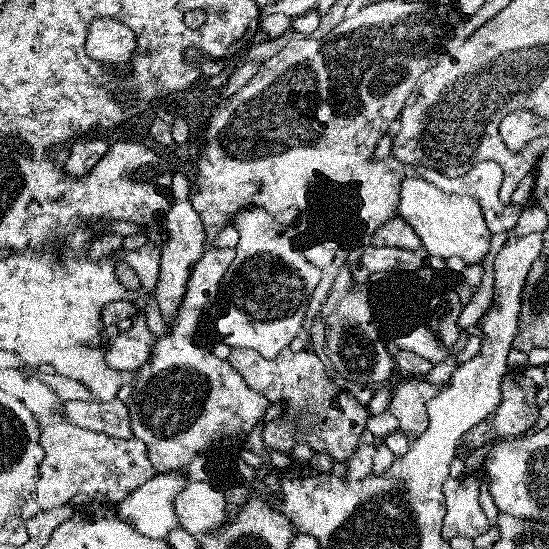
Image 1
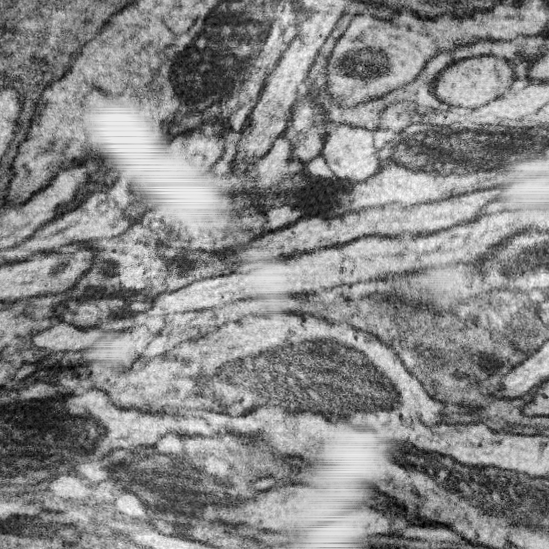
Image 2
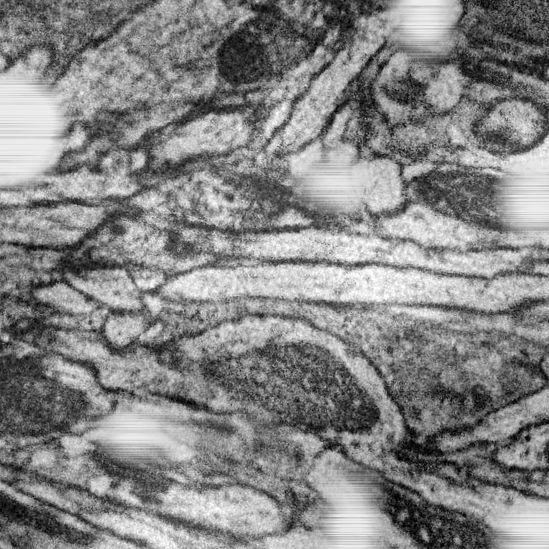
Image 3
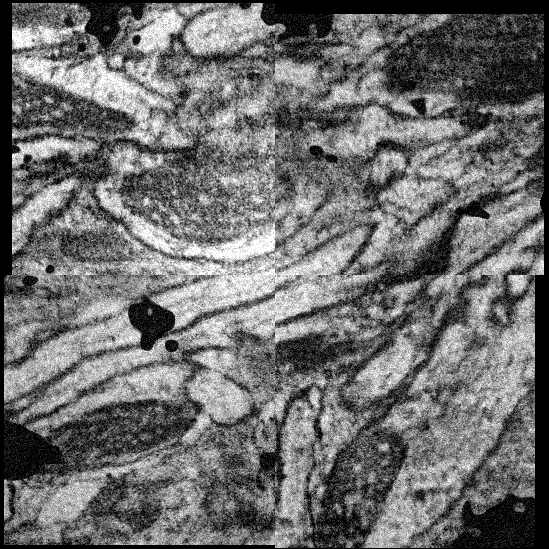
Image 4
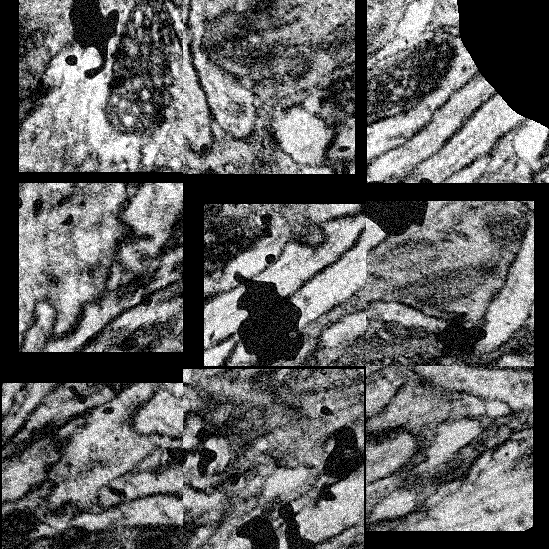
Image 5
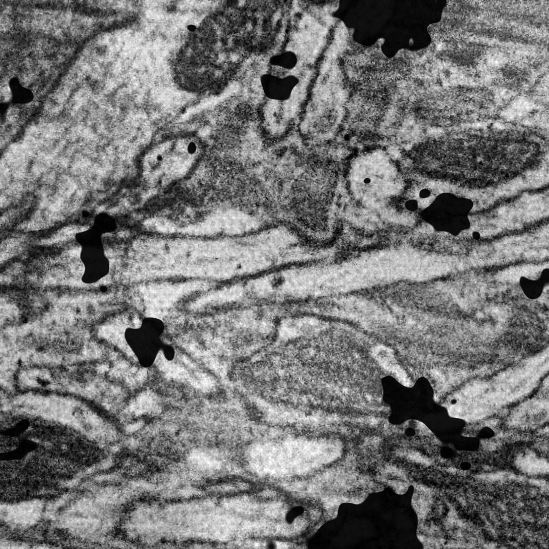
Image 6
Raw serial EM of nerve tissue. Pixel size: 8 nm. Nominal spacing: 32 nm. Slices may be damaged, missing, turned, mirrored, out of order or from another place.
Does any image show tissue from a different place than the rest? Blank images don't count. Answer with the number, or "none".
1

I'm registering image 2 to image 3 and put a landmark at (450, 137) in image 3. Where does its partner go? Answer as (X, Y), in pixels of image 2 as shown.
(418, 101)

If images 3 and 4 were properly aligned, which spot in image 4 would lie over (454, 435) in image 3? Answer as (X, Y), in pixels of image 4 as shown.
(43, 209)

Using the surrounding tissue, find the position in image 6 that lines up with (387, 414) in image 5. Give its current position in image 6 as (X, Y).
(311, 477)

